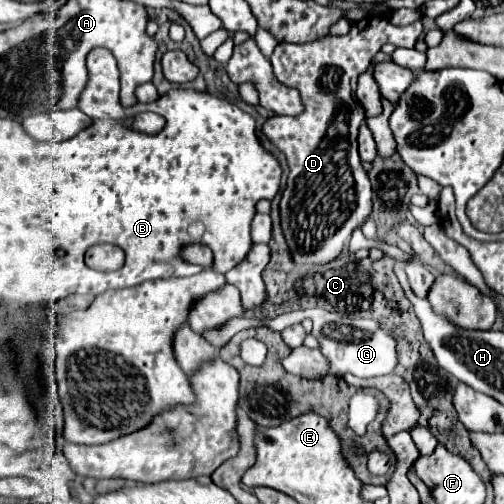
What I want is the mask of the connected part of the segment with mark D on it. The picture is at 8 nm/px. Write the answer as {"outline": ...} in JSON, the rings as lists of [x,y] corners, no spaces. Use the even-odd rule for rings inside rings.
{"outline":[[[372,15],[356,21],[350,33],[342,37],[326,37],[326,39],[320,39],[318,43],[306,43],[306,45],[290,45],[290,43],[276,45],[274,55],[270,57],[274,73],[278,75],[280,83],[286,83],[288,87],[298,89],[306,105],[306,111],[302,115],[272,117],[262,127],[262,131],[278,145],[278,149],[286,153],[288,167],[290,167],[288,187],[280,201],[280,217],[282,217],[284,237],[288,241],[294,261],[300,261],[300,263],[332,261],[342,253],[350,233],[370,217],[372,187],[370,187],[368,173],[364,171],[358,159],[358,129],[366,121],[366,113],[360,101],[356,99],[356,81],[358,81],[358,75],[366,71],[366,67],[372,63],[374,55],[380,51],[384,43],[392,43],[396,47],[414,47],[418,37],[422,35],[422,29],[424,29],[422,19],[406,27],[396,27],[386,17]]]}

